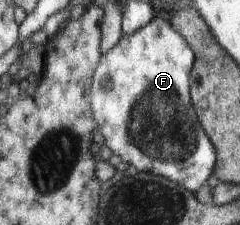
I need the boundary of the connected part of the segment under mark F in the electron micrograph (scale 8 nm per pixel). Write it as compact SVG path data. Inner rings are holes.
M153 18L137 32L123 34L123 39L109 52L102 55L99 67L91 85L91 109L104 144L114 155L120 156L137 173L152 173L182 184L184 188L196 192L212 174L216 164L216 150L208 136L204 134L198 116L190 102L188 78L194 66L194 54L187 41L168 21ZM104 80L110 82L110 90L105 90Z

